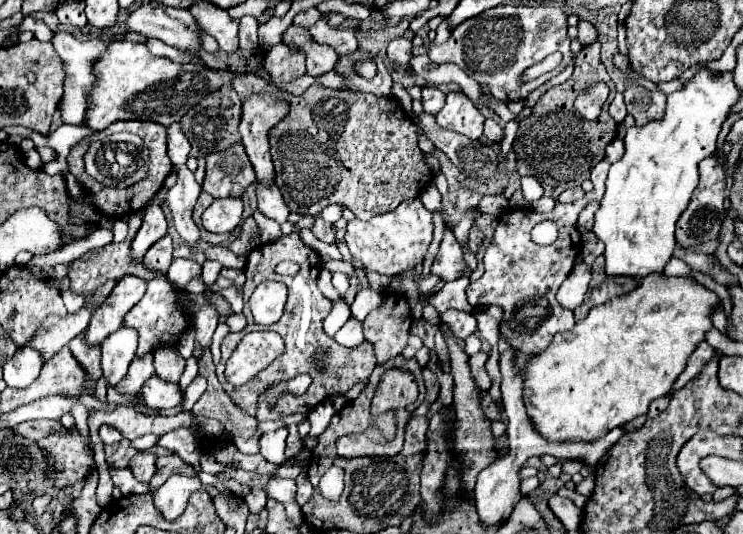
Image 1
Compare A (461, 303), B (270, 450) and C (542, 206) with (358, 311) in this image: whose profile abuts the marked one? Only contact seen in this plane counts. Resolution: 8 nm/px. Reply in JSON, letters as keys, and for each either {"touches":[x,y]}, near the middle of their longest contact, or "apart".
{"A":"apart","B":"apart","C":"apart"}

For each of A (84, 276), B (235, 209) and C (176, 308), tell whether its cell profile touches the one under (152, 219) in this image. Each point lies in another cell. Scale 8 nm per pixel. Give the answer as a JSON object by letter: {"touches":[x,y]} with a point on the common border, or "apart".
{"A":{"touches":[132,241]},"B":"apart","C":"apart"}

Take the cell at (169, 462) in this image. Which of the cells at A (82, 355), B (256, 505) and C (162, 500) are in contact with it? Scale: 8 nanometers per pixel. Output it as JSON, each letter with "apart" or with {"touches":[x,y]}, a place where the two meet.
{"A":"apart","B":"apart","C":{"touches":[170,476]}}

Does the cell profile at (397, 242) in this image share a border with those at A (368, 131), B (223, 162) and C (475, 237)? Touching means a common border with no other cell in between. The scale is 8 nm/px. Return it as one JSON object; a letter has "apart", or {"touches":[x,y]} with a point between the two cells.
{"A":{"touches":[386,212]},"B":"apart","C":"apart"}

